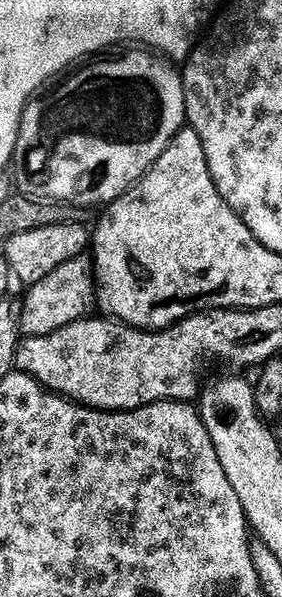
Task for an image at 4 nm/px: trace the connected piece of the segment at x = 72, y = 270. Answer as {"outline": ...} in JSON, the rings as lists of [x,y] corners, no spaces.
{"outline":[[[75,259],[56,267],[52,275],[33,282],[26,293],[26,301],[21,302],[21,332],[26,337],[52,335],[60,327],[68,327],[73,321],[81,321],[87,316],[86,308],[92,305],[96,293],[96,278],[89,260]]]}

